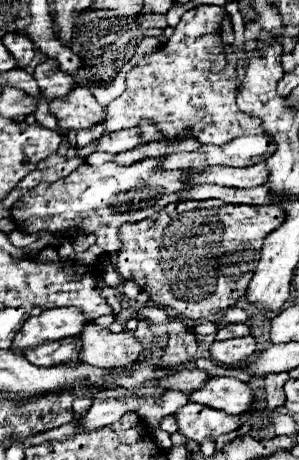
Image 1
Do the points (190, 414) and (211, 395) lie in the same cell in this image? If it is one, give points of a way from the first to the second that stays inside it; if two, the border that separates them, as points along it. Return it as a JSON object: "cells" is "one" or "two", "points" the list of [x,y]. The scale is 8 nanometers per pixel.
{"cells":"two","points":[[191,401],[221,410],[229,415],[240,417]]}

